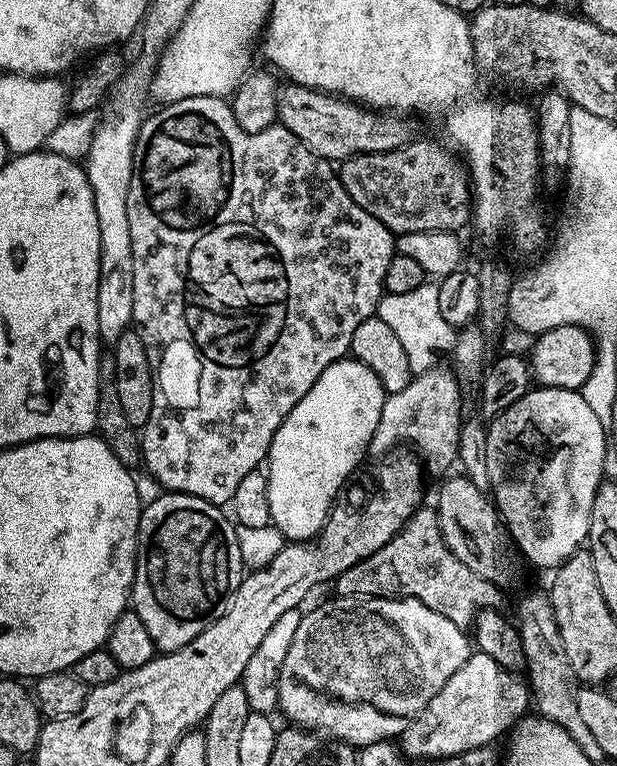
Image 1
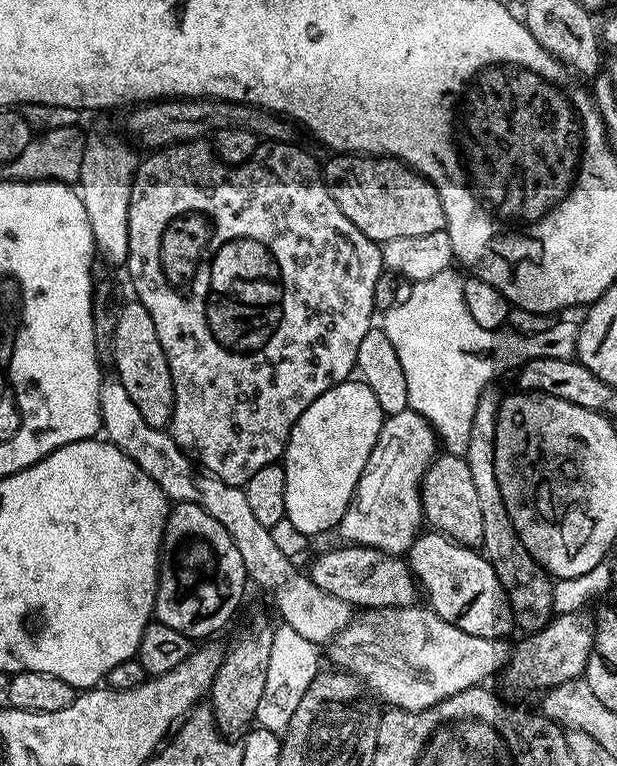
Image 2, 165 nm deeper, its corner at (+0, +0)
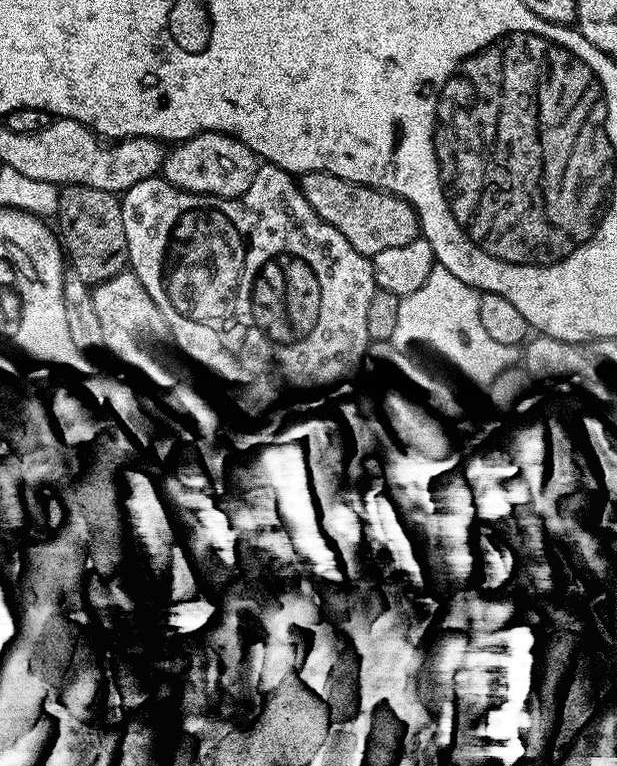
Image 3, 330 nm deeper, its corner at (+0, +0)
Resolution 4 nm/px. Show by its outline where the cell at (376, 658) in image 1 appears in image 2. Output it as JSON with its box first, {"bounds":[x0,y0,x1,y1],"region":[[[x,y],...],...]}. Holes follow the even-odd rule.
{"bounds":[327,607,510,712],"region":[[[416,607],[381,608],[375,613],[376,624],[360,618],[353,619],[327,645],[328,656],[336,663],[333,665],[353,676],[359,676],[377,701],[393,708],[404,708],[407,712],[417,712],[454,694],[465,692],[468,688],[483,685],[487,676],[494,675],[503,664],[509,663],[510,648],[504,645],[507,643],[503,639],[491,640],[485,636],[466,634],[466,630],[458,630],[458,626],[438,618],[438,614],[431,608]]]}

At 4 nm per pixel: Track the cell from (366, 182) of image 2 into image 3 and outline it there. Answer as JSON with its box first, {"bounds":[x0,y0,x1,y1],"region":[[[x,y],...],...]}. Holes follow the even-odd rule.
{"bounds":[298,172,421,258],"region":[[[305,172],[298,183],[306,202],[314,206],[314,214],[345,235],[346,242],[350,242],[358,254],[370,258],[382,254],[382,250],[406,246],[406,242],[414,242],[421,235],[420,223],[411,203],[393,192],[383,192],[379,186],[346,182],[346,178],[325,172]]]}

